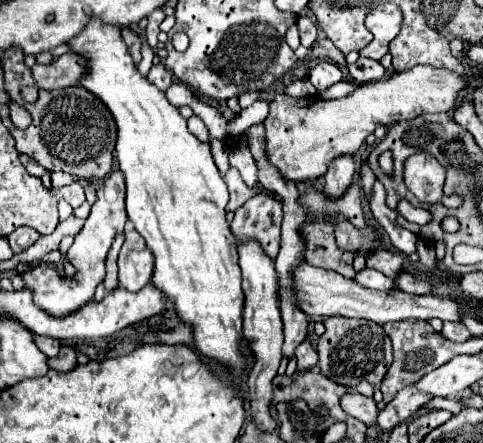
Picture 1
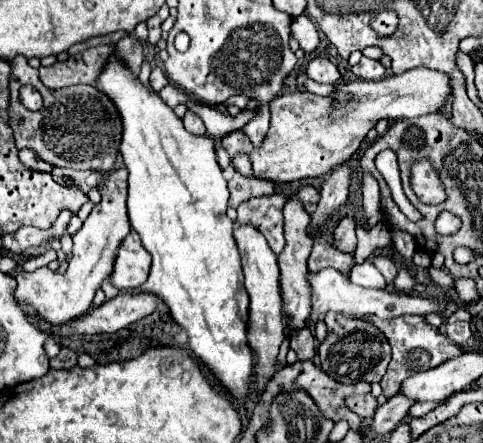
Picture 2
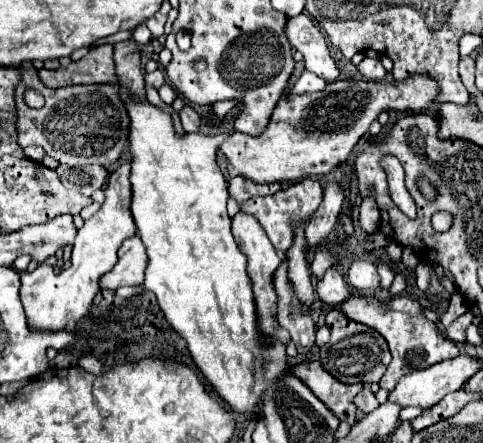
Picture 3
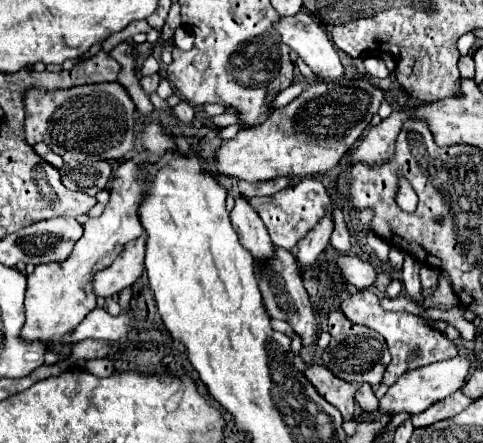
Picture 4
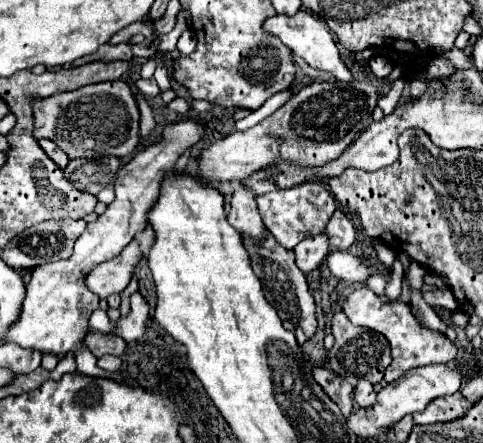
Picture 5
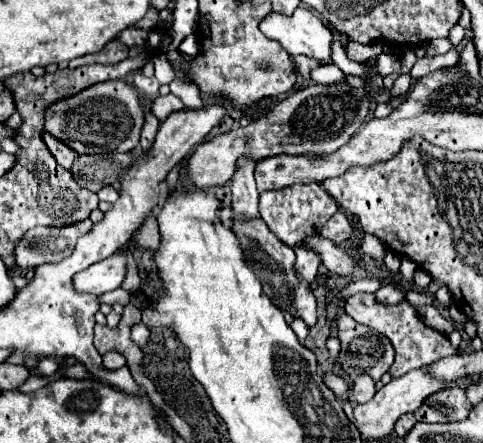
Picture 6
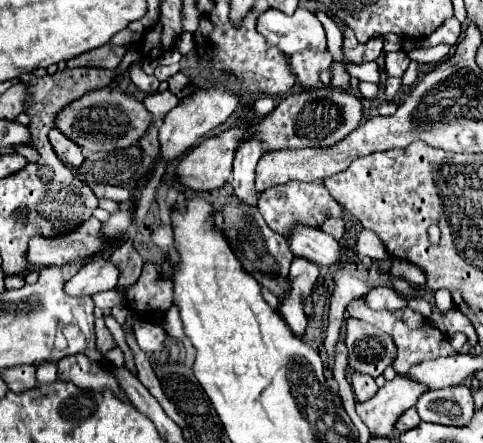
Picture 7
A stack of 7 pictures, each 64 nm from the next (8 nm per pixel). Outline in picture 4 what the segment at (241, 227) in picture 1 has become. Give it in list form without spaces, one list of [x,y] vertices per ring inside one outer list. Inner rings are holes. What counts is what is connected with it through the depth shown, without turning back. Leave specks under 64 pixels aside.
[[[302,178],[296,184],[272,194],[272,196],[250,198],[248,202],[258,212],[258,216],[262,218],[274,246],[292,250],[298,244],[298,240],[304,238],[306,232],[310,228],[314,228],[318,224],[318,220],[324,216],[324,210],[330,204],[330,194],[326,192],[322,182],[318,182],[314,178]]]

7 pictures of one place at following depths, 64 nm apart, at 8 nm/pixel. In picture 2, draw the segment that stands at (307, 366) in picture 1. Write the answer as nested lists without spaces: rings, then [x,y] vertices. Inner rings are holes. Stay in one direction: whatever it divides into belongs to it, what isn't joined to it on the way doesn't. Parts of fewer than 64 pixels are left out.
[[[302,328],[300,332],[294,332],[292,334],[292,342],[290,342],[290,348],[298,354],[298,360],[304,362],[304,360],[314,360],[316,356],[316,350],[314,350],[314,336],[308,328]]]

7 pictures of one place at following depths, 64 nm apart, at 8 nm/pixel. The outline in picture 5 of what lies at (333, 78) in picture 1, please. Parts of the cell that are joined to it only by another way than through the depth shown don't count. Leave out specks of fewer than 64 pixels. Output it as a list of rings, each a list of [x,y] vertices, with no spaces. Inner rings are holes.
[[[298,10],[294,16],[272,16],[266,20],[264,24],[264,30],[278,36],[290,50],[292,54],[300,56],[306,60],[308,66],[316,68],[316,70],[324,70],[324,72],[332,72],[336,76],[336,80],[340,82],[350,82],[352,80],[352,72],[346,68],[346,64],[340,60],[340,54],[338,54],[338,48],[336,48],[336,42],[330,34],[330,30],[326,28],[326,22],[316,18],[312,12],[308,10]]]

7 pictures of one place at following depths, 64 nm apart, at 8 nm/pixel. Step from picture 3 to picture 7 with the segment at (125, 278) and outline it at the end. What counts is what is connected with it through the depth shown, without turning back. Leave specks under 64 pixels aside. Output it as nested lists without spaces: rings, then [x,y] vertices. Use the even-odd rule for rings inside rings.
[[[98,256],[96,260],[84,264],[82,270],[64,286],[64,290],[70,296],[92,296],[96,292],[116,288],[118,276],[118,268],[104,256]]]

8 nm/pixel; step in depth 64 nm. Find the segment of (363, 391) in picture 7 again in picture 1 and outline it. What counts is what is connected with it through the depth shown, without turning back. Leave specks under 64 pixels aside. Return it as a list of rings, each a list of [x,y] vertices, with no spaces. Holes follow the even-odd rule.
[[[348,392],[340,398],[340,406],[348,416],[362,420],[366,426],[376,426],[378,408],[376,408],[376,402],[372,398],[366,398],[358,392]]]

